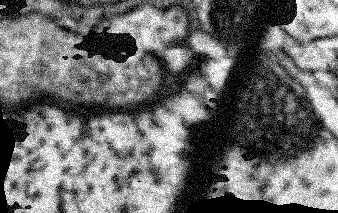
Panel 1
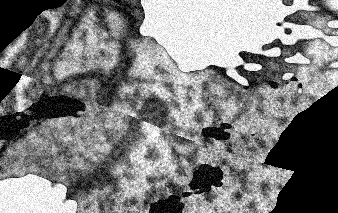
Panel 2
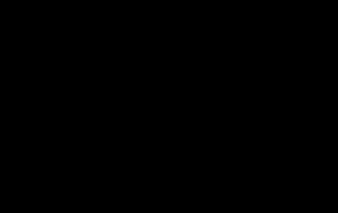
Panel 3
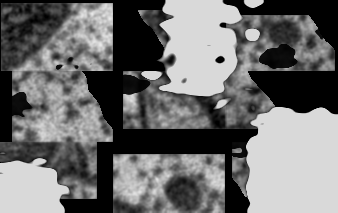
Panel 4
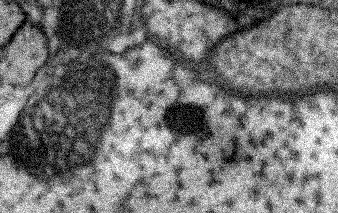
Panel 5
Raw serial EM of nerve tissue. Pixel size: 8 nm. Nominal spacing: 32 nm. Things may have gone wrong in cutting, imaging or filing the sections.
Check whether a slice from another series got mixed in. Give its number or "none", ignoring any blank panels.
none

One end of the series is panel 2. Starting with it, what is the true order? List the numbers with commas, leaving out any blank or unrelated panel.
2, 4, 5, 1

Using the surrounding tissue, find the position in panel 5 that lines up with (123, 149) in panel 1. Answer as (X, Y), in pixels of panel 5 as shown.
(258, 137)

